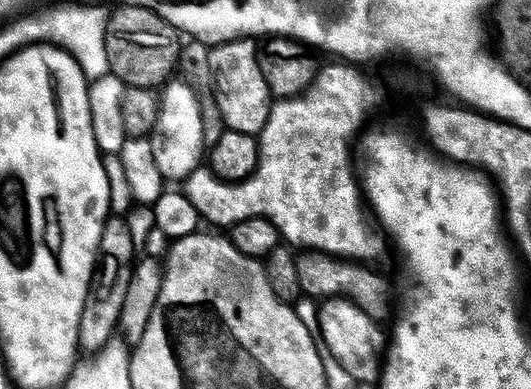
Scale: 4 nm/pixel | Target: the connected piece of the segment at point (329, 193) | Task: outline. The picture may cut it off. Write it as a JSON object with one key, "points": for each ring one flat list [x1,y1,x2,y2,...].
{"points":[[272,108,268,126,258,140,258,167,251,178,243,182,221,182,215,171,207,168,207,172,206,167,200,166,183,181,183,191,201,217,220,228,228,230,242,224,240,216,254,220,261,212,272,212,271,222,281,237,297,244,298,249,348,258,348,226,354,194,346,190,346,184,320,180,320,172,312,180,312,152,308,152,308,144,296,144,292,148,292,127,292,112,277,112]]}

